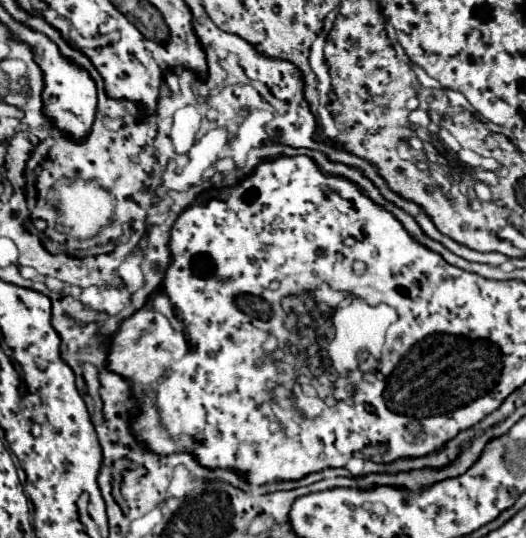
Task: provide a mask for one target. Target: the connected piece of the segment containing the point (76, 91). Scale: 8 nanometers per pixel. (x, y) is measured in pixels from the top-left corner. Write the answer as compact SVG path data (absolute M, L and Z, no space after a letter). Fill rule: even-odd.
M17 23L17 29L21 31L25 45L29 45L35 63L43 71L43 103L45 103L43 113L67 137L87 137L91 133L91 127L95 121L95 107L97 107L97 89L91 77L87 75L85 69L61 57L57 45L49 41L43 33L37 33L21 23ZM51 97L55 97L55 101L51 101Z

